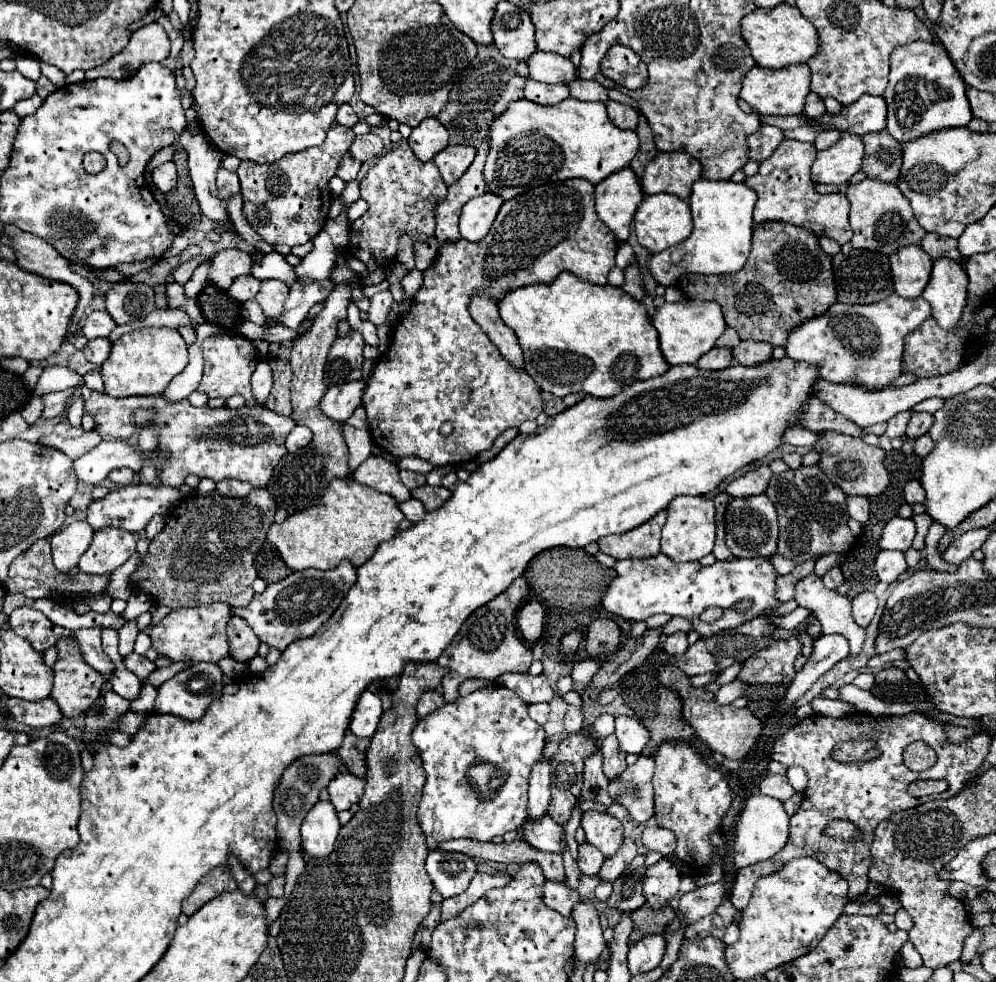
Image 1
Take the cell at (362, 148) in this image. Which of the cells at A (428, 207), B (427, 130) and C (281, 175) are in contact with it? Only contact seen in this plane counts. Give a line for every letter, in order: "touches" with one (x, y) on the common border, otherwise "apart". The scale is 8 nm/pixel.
A: touches (379, 155)
B: apart
C: touches (351, 143)

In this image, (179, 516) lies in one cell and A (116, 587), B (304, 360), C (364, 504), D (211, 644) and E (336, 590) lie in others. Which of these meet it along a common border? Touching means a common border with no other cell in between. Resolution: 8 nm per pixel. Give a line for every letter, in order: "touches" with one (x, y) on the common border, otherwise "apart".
A: touches (131, 575)
B: touches (273, 497)
C: touches (269, 529)
D: touches (203, 604)
E: touches (244, 605)

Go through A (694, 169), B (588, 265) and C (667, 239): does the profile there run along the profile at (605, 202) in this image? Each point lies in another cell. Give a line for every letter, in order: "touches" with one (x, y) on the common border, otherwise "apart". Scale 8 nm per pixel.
A: touches (641, 187)
B: touches (601, 219)
C: touches (637, 209)

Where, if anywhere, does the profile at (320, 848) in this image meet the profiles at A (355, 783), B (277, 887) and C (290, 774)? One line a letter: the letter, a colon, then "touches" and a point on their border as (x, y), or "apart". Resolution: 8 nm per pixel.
A: touches (333, 805)
B: apart
C: touches (301, 825)

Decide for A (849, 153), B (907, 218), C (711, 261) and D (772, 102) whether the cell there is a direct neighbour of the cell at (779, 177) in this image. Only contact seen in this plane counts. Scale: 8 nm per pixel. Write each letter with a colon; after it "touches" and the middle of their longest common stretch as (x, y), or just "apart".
A: touches (811, 167)
B: touches (848, 215)
C: touches (756, 200)
D: apart

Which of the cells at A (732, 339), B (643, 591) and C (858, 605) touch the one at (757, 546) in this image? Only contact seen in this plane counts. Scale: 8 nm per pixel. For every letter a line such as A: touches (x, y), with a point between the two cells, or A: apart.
A: apart
B: touches (753, 557)
C: apart

